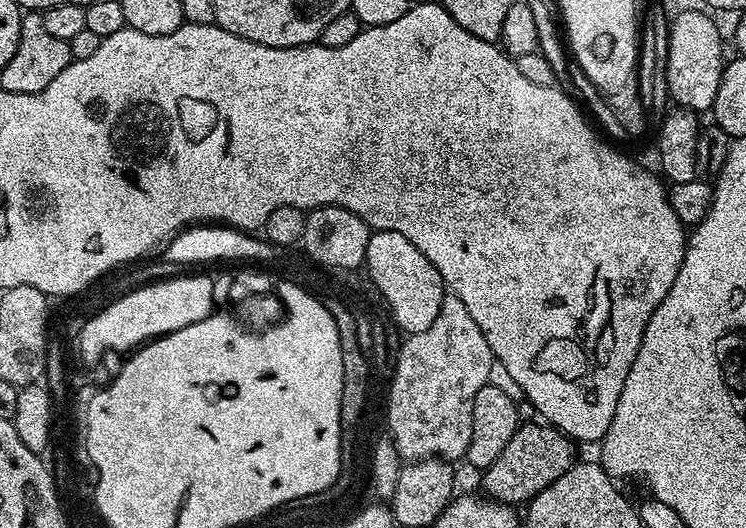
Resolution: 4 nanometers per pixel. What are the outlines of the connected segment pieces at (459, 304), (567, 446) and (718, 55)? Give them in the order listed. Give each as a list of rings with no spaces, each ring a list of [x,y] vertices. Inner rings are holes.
[[[451,294],[445,295],[442,302],[442,310],[438,310],[438,318],[434,318],[434,323],[427,330],[421,332],[413,332],[407,337],[408,340],[400,348],[400,353],[395,353],[394,368],[396,364],[396,373],[392,376],[392,389],[388,392],[388,432],[392,445],[396,447],[396,452],[400,456],[401,461],[411,462],[414,460],[431,460],[439,458],[449,462],[463,461],[468,455],[468,447],[470,446],[470,434],[474,434],[474,398],[478,395],[478,390],[482,390],[482,386],[489,384],[490,366],[494,363],[494,357],[490,346],[486,342],[486,338],[482,334],[482,330],[478,326],[478,322],[474,322],[470,310],[466,310],[462,298]]]
[[[547,422],[535,423],[521,423],[516,429],[514,438],[506,442],[502,454],[494,458],[491,466],[483,469],[485,488],[483,491],[501,504],[523,505],[542,490],[546,490],[550,482],[558,482],[558,478],[562,478],[562,474],[566,474],[566,470],[570,470],[573,464],[577,463],[577,445],[571,437],[559,432]]]
[[[680,12],[676,17],[671,17],[668,29],[668,65],[665,68],[669,97],[679,107],[688,108],[697,114],[707,113],[711,109],[726,63],[720,28],[707,16],[709,13],[704,12]]]

